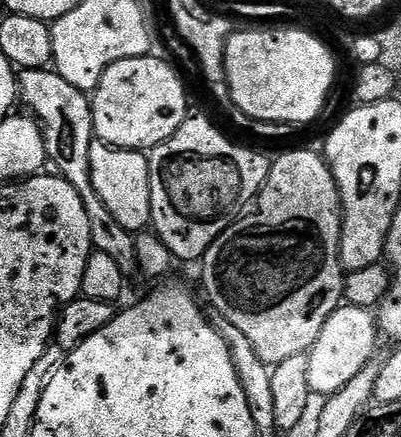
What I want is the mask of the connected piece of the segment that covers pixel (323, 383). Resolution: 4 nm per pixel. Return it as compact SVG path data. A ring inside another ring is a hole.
M352 304L336 308L321 326L321 334L315 339L310 352L306 353L309 362L309 386L316 397L326 398L339 392L371 362L375 342L381 338L377 316L370 308L358 308Z

